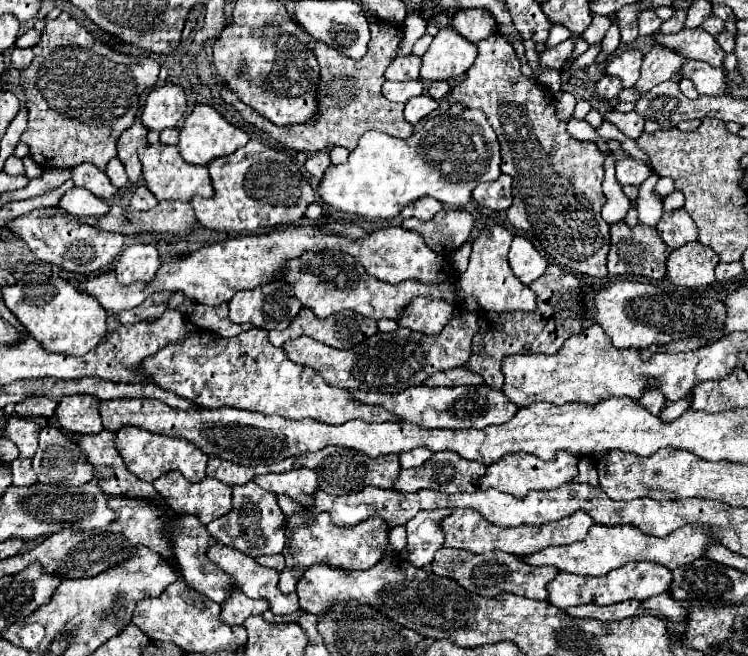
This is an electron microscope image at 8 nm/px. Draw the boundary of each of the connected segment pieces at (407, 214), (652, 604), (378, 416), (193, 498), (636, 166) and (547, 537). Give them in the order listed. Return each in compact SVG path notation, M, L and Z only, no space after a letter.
M419 198L415 202L411 202L409 206L403 208L401 216L403 218L419 218L419 220L431 220L437 212L441 210L441 202L437 202L435 198Z
M669 594L651 596L651 598L641 602L641 608L643 610L655 610L655 612L659 612L661 618L667 618L671 622L687 620L687 610L677 600L673 600Z
M251 328L235 338L223 338L211 332L189 334L185 340L167 344L145 358L139 370L159 388L203 408L233 406L261 414L279 414L289 420L313 418L333 426L355 418L365 422L401 420L393 412L383 410L383 406L363 404L355 400L349 390L329 386L313 368L291 362L281 348L269 342L269 332L261 328Z
M171 472L157 478L153 486L165 498L169 508L179 514L199 514L203 524L225 516L233 508L231 486L215 478L205 478L203 482L191 484L187 478L183 478L183 474Z
M629 156L621 158L621 160L615 164L615 170L617 170L617 182L619 182L621 186L627 186L627 184L639 186L639 184L643 184L643 182L649 178L649 174L651 174L651 168L649 168L647 164L639 162L639 160L633 160L633 158L629 158Z
M453 510L451 516L445 516L441 522L441 530L445 534L445 546L447 548L463 548L475 554L483 554L489 550L503 550L515 556L523 556L523 554L535 554L547 546L561 546L561 544L571 544L577 540L583 540L589 532L589 528L593 526L593 518L587 512L575 512L563 520L557 522L549 522L549 524L541 524L541 526L513 526L513 528L503 528L503 526L495 526L491 522L487 522L477 510Z

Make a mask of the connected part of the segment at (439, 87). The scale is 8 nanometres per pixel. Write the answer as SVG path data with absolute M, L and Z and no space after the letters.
M441 80L441 82L431 82L431 86L429 86L429 96L433 96L435 100L441 100L441 98L445 98L449 94L449 84L445 82L445 80Z

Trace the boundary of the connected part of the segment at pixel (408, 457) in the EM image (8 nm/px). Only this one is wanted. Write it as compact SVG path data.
M415 448L409 452L401 452L401 466L403 468L417 468L417 466L425 464L431 456L433 456L433 452L429 448Z

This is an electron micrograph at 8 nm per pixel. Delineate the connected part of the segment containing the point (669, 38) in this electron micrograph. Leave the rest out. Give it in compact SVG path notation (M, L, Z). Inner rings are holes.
M683 28L681 32L675 32L675 34L657 32L657 34L653 34L653 42L673 50L675 54L679 54L683 58L701 60L715 68L723 66L725 52L719 50L719 46L715 46L713 36L709 32L705 32L703 28L699 28L699 30Z

